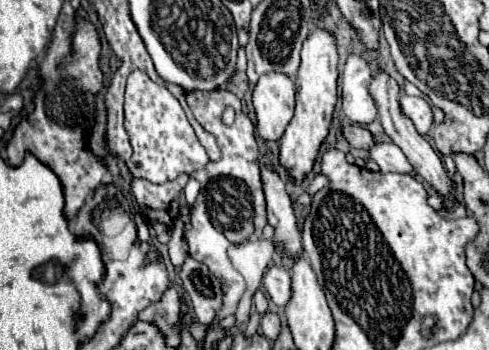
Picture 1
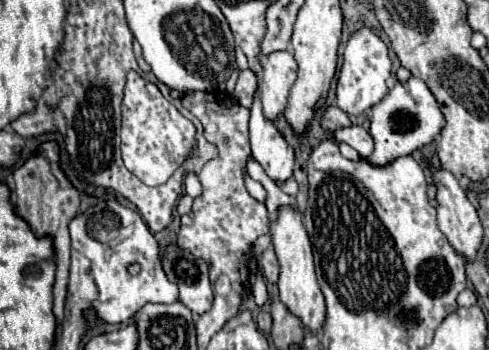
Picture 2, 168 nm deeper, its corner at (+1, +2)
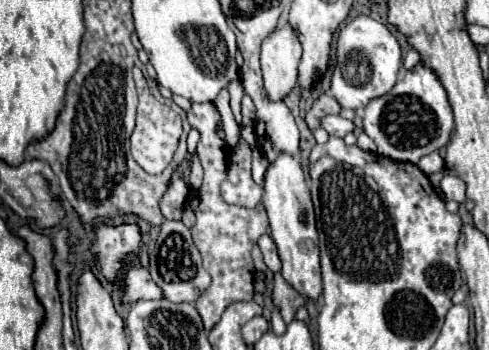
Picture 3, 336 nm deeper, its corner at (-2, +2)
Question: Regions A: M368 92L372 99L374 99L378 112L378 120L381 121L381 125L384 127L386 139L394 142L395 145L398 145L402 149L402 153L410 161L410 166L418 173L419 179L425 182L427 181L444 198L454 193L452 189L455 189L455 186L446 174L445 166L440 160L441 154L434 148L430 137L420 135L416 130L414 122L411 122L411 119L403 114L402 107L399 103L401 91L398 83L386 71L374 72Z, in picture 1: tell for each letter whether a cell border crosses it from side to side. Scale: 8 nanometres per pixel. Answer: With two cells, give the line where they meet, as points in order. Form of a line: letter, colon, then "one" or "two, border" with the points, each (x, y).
A: one

